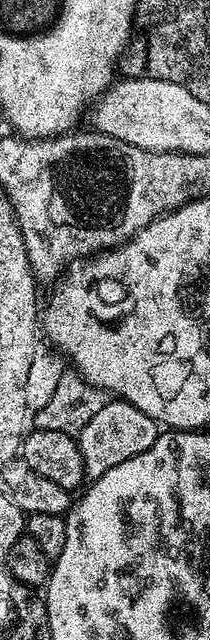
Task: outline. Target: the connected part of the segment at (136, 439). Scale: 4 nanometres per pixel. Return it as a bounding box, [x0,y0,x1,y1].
[77,399,159,480]

